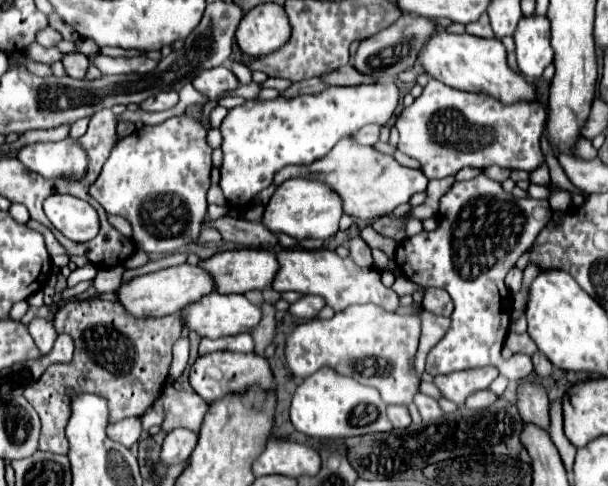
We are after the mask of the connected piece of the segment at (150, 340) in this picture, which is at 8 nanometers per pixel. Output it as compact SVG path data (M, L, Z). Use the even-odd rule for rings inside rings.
M71 299L55 315L57 333L67 333L75 341L75 355L71 363L55 363L45 369L39 381L25 389L25 399L41 417L39 451L67 455L65 428L69 421L67 389L83 393L99 393L109 399L111 423L125 417L141 417L155 397L163 391L171 367L171 347L181 335L181 321L177 315L167 317L135 317L123 305L105 299Z

